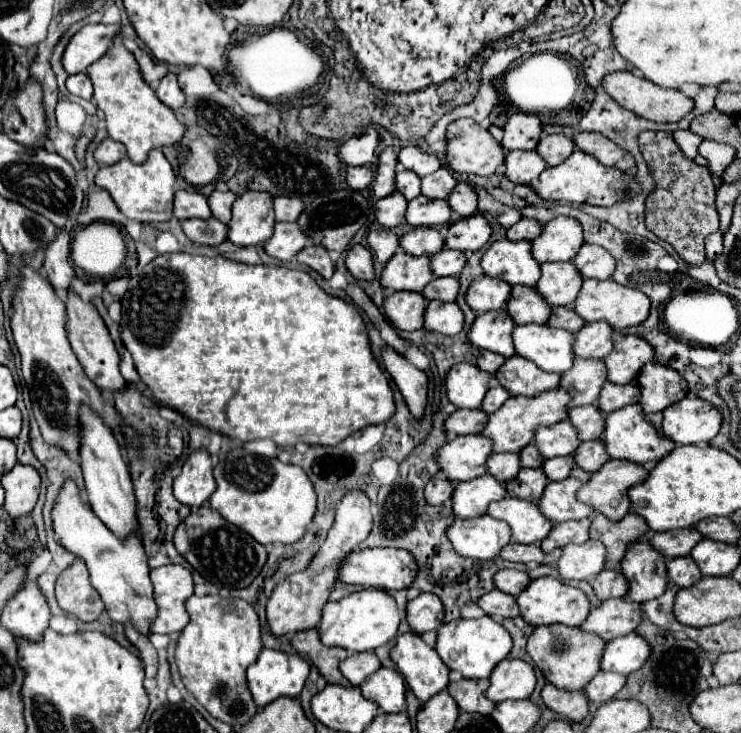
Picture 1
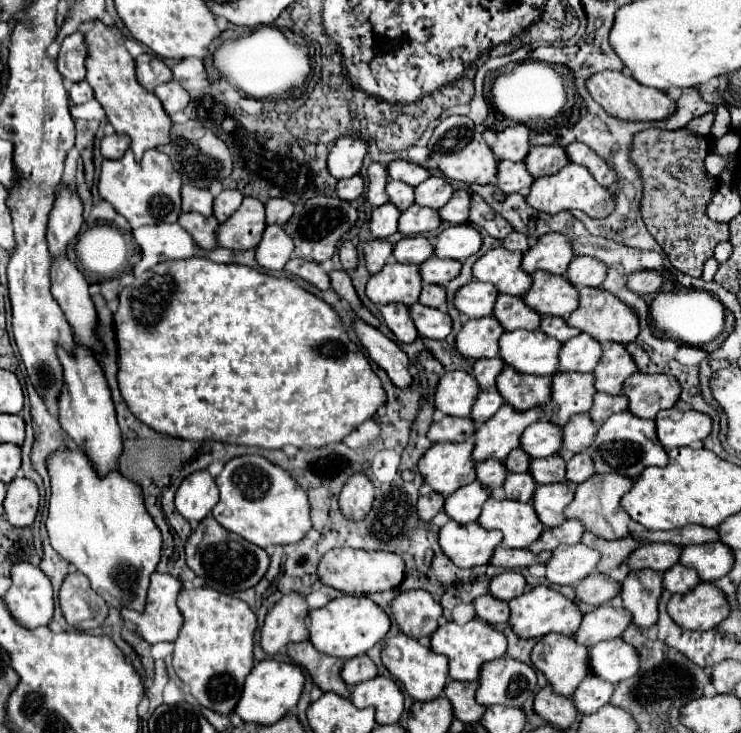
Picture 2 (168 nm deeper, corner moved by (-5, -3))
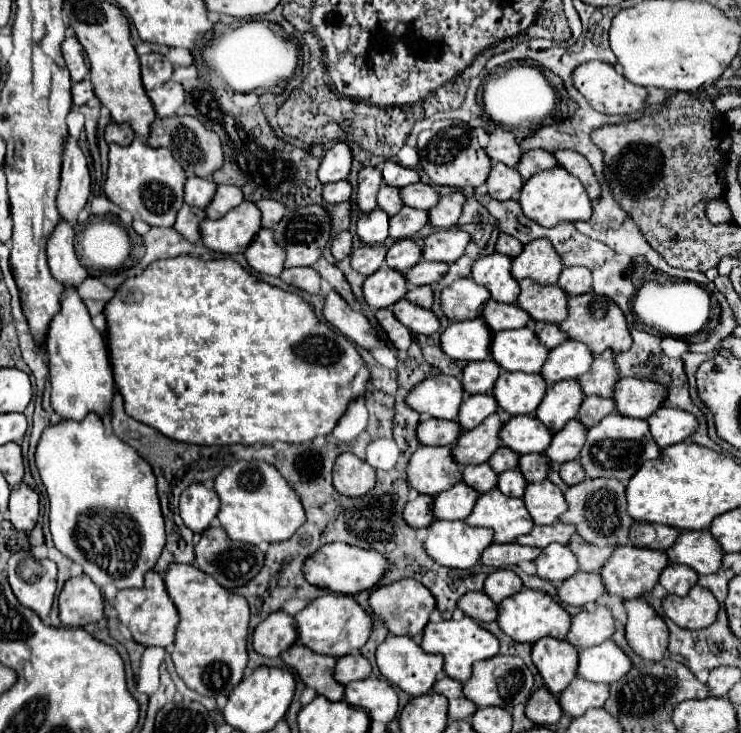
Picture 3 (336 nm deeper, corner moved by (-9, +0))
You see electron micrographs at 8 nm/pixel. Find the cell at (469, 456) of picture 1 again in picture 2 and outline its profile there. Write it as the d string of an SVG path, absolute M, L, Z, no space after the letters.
M473 441L435 443L419 461L419 471L425 483L443 497L473 483L477 479L473 449Z

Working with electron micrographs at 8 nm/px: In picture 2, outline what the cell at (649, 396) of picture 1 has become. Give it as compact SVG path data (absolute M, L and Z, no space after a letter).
M633 373L623 387L629 397L629 411L641 419L655 419L659 411L673 407L679 401L681 385L673 375Z

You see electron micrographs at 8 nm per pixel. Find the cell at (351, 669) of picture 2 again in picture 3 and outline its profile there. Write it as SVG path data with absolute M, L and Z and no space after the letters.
M359 652L349 654L349 656L341 656L341 658L337 658L333 676L339 684L349 684L353 680L363 680L363 678L371 676L371 664Z

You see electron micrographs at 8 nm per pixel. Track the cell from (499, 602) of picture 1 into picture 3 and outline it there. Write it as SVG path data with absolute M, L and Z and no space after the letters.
M485 592L463 594L457 602L457 608L477 622L493 622L497 618L497 604L493 604L493 600L485 596Z

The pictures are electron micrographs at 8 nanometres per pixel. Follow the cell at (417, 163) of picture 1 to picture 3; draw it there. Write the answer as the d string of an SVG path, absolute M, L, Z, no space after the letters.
M391 160L383 162L381 174L383 174L383 182L385 182L387 186L395 186L395 188L403 188L403 186L407 186L407 184L419 182L419 174L417 174L415 170L403 168L401 164L391 162Z

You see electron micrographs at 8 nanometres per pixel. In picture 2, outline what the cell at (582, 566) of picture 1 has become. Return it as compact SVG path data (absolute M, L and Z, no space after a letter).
M587 545L557 547L551 561L547 561L547 579L555 585L577 585L587 575L597 573L601 553Z

